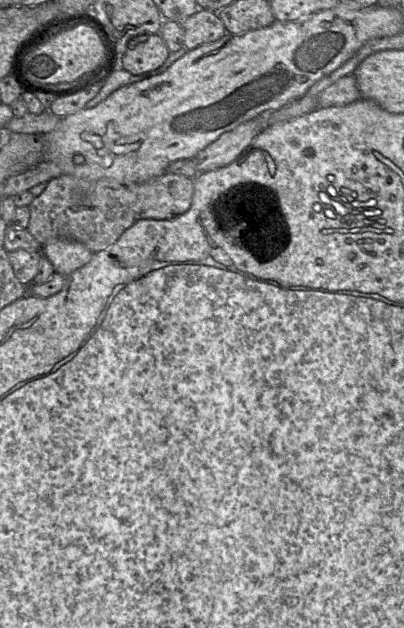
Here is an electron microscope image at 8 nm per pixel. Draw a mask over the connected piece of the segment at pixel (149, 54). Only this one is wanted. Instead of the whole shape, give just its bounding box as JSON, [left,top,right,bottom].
[120,33,169,75]

